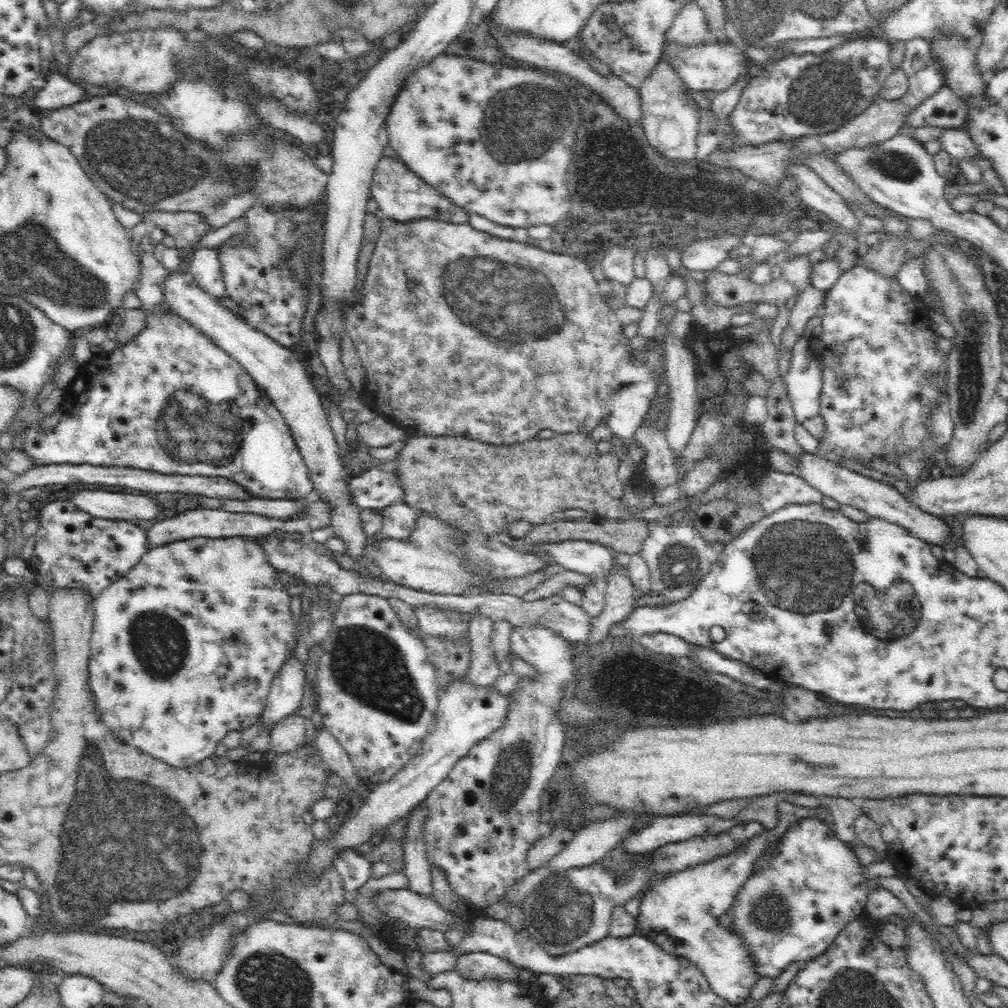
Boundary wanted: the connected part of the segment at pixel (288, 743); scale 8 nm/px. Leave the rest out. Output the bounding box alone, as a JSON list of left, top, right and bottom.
[269,714,308,756]

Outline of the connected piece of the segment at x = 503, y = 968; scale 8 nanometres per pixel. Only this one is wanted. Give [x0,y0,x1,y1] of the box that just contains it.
[455,952,533,985]

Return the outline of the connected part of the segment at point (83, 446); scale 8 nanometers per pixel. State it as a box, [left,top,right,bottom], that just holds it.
[22,233,313,500]

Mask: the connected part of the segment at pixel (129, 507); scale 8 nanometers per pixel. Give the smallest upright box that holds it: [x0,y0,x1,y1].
[68,490,160,523]

